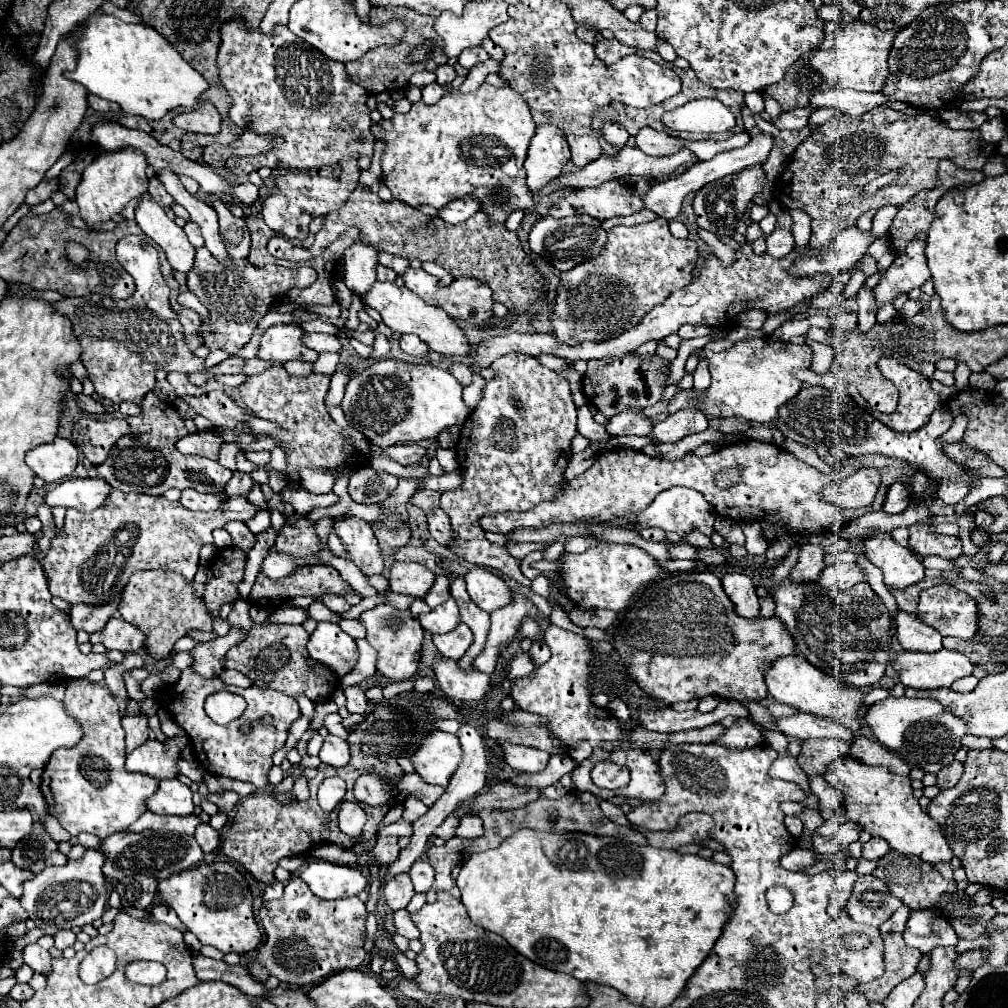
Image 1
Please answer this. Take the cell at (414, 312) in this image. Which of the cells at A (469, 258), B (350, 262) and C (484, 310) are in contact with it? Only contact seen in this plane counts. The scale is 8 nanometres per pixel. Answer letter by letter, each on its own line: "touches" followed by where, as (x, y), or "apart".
A: apart
B: touches (369, 288)
C: touches (431, 304)

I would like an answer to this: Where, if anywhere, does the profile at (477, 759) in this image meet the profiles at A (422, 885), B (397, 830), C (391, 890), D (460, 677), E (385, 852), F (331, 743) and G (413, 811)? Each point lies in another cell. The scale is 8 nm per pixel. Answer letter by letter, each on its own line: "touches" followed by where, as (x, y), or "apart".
A: touches (414, 862)
B: touches (412, 829)
C: touches (396, 873)
D: apart
E: touches (397, 857)
F: apart
G: touches (420, 816)

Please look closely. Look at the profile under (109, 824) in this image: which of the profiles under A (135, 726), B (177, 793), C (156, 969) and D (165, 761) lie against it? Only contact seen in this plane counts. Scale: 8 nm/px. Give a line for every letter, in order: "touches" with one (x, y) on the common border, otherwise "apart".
A: touches (125, 734)
B: touches (152, 794)
C: apart
D: touches (137, 771)

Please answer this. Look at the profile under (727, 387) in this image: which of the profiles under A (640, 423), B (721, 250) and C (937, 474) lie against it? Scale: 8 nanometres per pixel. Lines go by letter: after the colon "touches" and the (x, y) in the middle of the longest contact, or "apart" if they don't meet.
A: apart
B: apart
C: touches (785, 404)

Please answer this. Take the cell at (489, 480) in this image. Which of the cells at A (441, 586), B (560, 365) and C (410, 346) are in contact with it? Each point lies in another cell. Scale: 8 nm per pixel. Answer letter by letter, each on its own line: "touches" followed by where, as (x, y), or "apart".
A: apart
B: touches (546, 366)
C: apart

